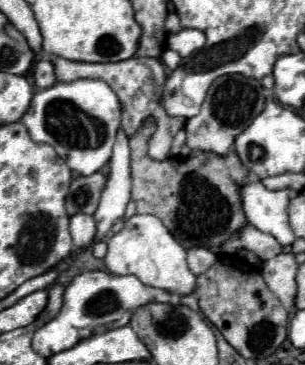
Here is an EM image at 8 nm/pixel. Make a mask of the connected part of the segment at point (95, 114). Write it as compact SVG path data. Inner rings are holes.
M77 79L71 83L57 81L49 89L37 89L23 125L37 143L51 145L57 155L79 175L93 175L109 159L115 135L121 127L121 103L113 89L99 79Z

